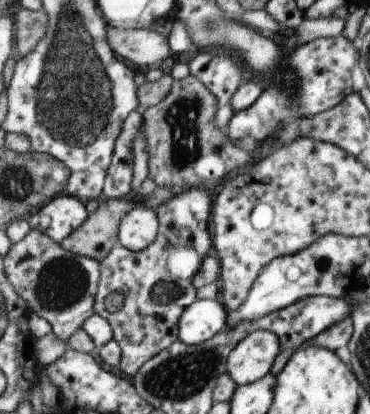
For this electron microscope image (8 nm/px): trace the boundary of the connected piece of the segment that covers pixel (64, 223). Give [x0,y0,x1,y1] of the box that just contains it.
[25,196,87,242]

